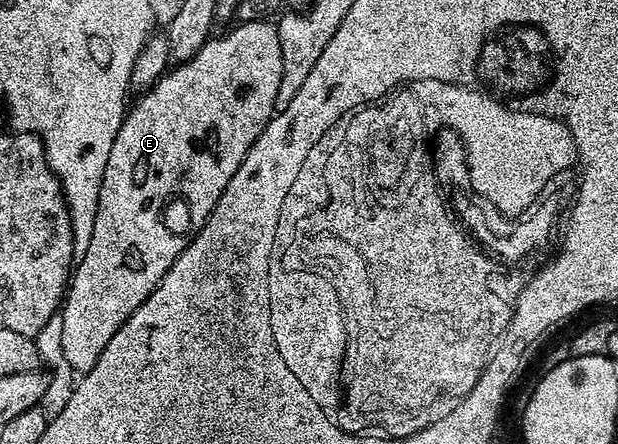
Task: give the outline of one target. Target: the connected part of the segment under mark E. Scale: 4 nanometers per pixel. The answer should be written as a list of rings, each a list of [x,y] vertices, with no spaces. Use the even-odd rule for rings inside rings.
[[[270,19],[248,20],[246,22],[236,23],[236,28],[232,32],[227,32],[224,36],[216,35],[208,40],[193,58],[176,63],[174,67],[163,73],[158,81],[147,92],[138,97],[139,100],[128,107],[121,130],[117,130],[117,138],[113,138],[113,150],[109,150],[109,162],[105,162],[105,174],[101,182],[101,198],[97,202],[97,222],[93,222],[93,238],[89,238],[89,250],[85,250],[74,265],[71,273],[71,279],[68,283],[65,293],[65,299],[61,305],[61,350],[63,351],[63,360],[71,368],[76,368],[76,373],[82,374],[87,372],[101,358],[101,350],[109,346],[109,338],[121,330],[121,326],[131,317],[133,310],[153,294],[157,282],[165,278],[169,266],[173,266],[175,259],[185,250],[185,246],[191,244],[191,240],[205,226],[213,206],[223,199],[225,186],[229,186],[229,178],[237,174],[237,166],[245,158],[247,151],[257,142],[261,130],[270,122],[277,109],[275,99],[277,90],[281,87],[281,38],[277,34],[275,24]]]

